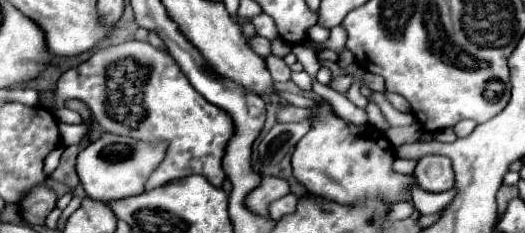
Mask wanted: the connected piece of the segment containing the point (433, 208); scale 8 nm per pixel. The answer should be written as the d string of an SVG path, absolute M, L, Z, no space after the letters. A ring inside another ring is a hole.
M421 187L413 191L413 205L421 211L421 215L433 215L439 213L451 199L455 191L445 191L445 193L425 193Z

